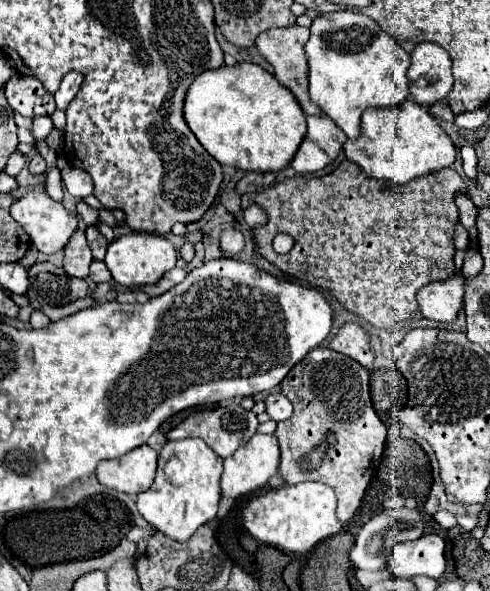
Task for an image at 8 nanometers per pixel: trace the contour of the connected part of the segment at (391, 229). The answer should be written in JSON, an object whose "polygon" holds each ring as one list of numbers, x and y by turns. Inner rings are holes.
{"polygon":[[343,161,323,177,289,177,263,189,255,201,267,211,269,221,263,227,255,227,253,233,259,253,277,269,311,287,331,291,345,309,357,313,371,325,393,329,417,311,417,293,421,287,455,275,453,229,459,221,453,199,455,191,467,191,467,185,451,167,397,185,367,177,355,163],[277,233,287,233,295,239,295,247,287,255,277,255,271,245]]}

